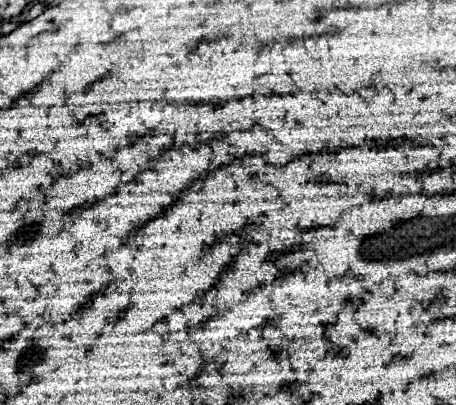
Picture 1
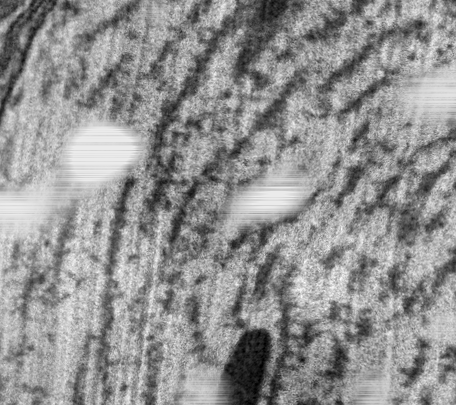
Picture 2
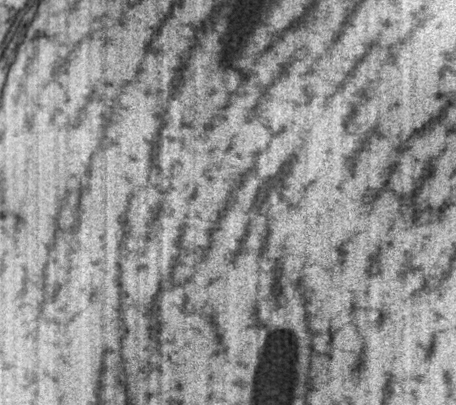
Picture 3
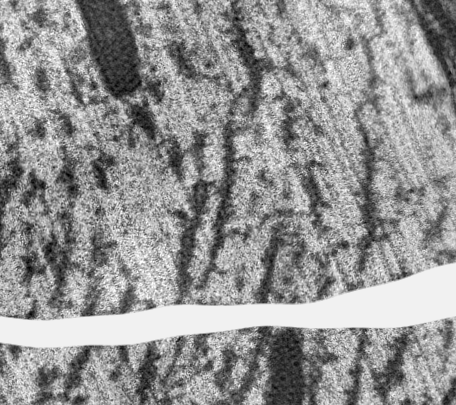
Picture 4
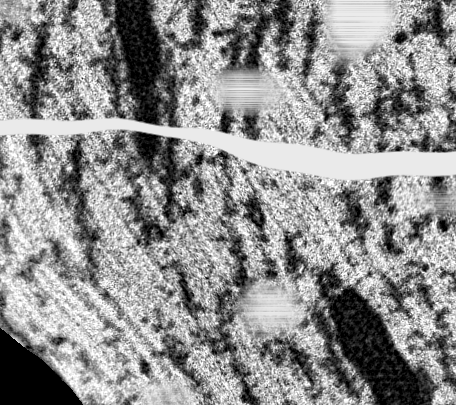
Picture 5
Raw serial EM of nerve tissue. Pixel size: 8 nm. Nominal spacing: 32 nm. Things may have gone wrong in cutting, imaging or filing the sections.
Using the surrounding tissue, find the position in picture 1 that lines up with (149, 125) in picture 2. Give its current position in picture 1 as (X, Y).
(154, 120)

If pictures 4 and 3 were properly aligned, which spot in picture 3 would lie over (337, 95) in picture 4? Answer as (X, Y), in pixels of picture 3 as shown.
(89, 247)

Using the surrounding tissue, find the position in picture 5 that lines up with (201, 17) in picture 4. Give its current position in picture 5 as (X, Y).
(280, 394)

